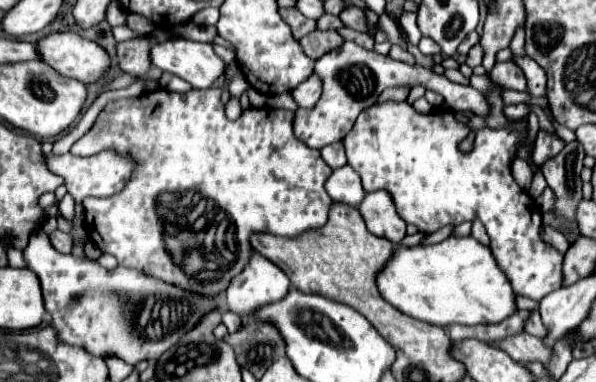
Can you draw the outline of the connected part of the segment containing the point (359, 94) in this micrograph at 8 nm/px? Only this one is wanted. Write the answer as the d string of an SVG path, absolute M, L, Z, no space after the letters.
M345 42L335 52L325 52L319 60L315 60L315 74L323 82L321 98L315 104L315 108L311 108L311 110L297 110L293 120L295 136L311 148L323 148L323 146L339 142L343 136L347 136L347 132L353 128L359 112L369 108L385 88L393 88L393 86L403 86L403 88L425 86L425 90L433 90L433 92L441 94L453 110L473 112L481 118L487 118L491 114L491 104L471 84L467 84L467 86L455 84L455 82L447 80L445 76L435 74L431 68L425 68L421 64L395 62L389 56L381 56L377 52L367 52L365 48L361 48L353 42Z

